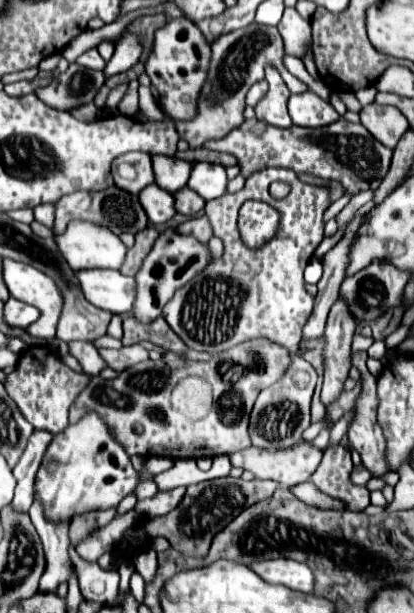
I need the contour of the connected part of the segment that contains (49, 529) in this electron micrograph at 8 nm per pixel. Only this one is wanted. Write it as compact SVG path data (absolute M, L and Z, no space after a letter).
M33 501L29 509L29 517L43 541L47 551L47 569L41 577L39 589L55 591L59 583L67 581L71 575L71 559L67 553L69 547L69 523L67 521L49 521L45 517L45 509L41 501Z

